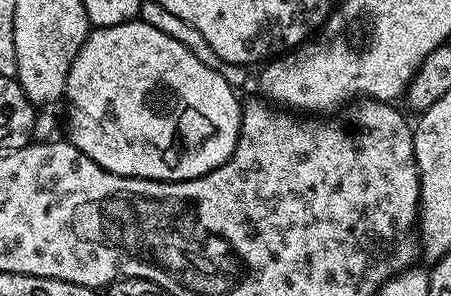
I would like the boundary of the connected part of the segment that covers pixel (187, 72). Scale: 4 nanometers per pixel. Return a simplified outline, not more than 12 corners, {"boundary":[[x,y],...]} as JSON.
{"boundary":[[143,20],[67,75],[69,144],[190,181],[235,151],[242,98]]}

